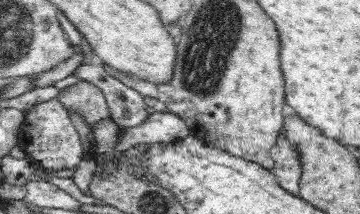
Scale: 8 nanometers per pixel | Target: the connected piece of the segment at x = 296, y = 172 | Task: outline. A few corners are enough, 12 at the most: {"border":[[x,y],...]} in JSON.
{"border":[[282,127],[270,171],[282,188],[298,196],[302,153]]}

